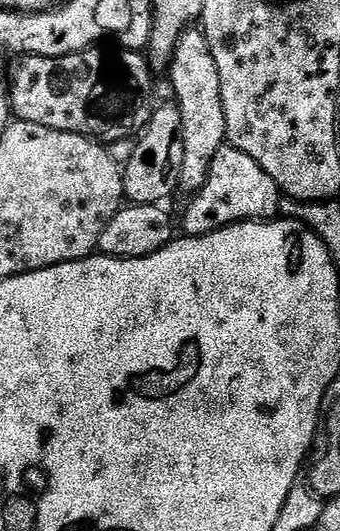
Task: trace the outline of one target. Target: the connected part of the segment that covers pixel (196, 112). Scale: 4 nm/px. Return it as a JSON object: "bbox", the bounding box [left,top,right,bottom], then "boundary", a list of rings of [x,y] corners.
{"bbox":[166,27,226,194],"boundary":[[[189,27],[182,38],[178,38],[178,46],[172,55],[172,63],[166,69],[166,75],[176,91],[174,103],[182,114],[180,133],[184,139],[184,153],[180,188],[192,194],[204,185],[214,154],[218,154],[218,150],[226,144],[226,114],[222,110],[218,66],[214,66],[214,54],[210,54],[210,46],[199,27]]]}

